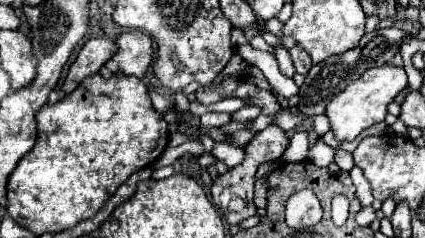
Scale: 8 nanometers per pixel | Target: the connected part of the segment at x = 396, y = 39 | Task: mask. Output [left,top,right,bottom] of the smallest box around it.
[297,27,407,117]

